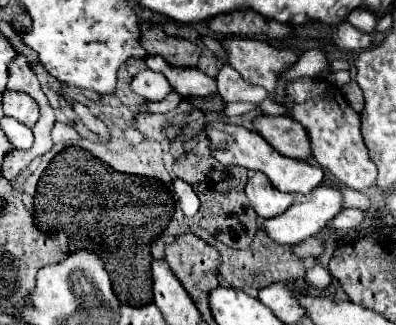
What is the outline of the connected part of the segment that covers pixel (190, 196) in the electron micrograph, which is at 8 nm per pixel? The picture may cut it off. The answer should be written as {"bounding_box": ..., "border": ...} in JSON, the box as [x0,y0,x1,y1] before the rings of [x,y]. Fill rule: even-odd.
{"bounding_box":[174,180,198,218],"border":[[[174,180],[174,194],[176,194],[176,198],[178,198],[178,202],[180,202],[180,208],[182,208],[182,212],[188,216],[188,218],[192,218],[196,212],[198,212],[198,196],[196,196],[196,192],[194,192],[194,188],[190,186],[190,184],[186,184],[186,182],[182,182],[182,180]]]}

